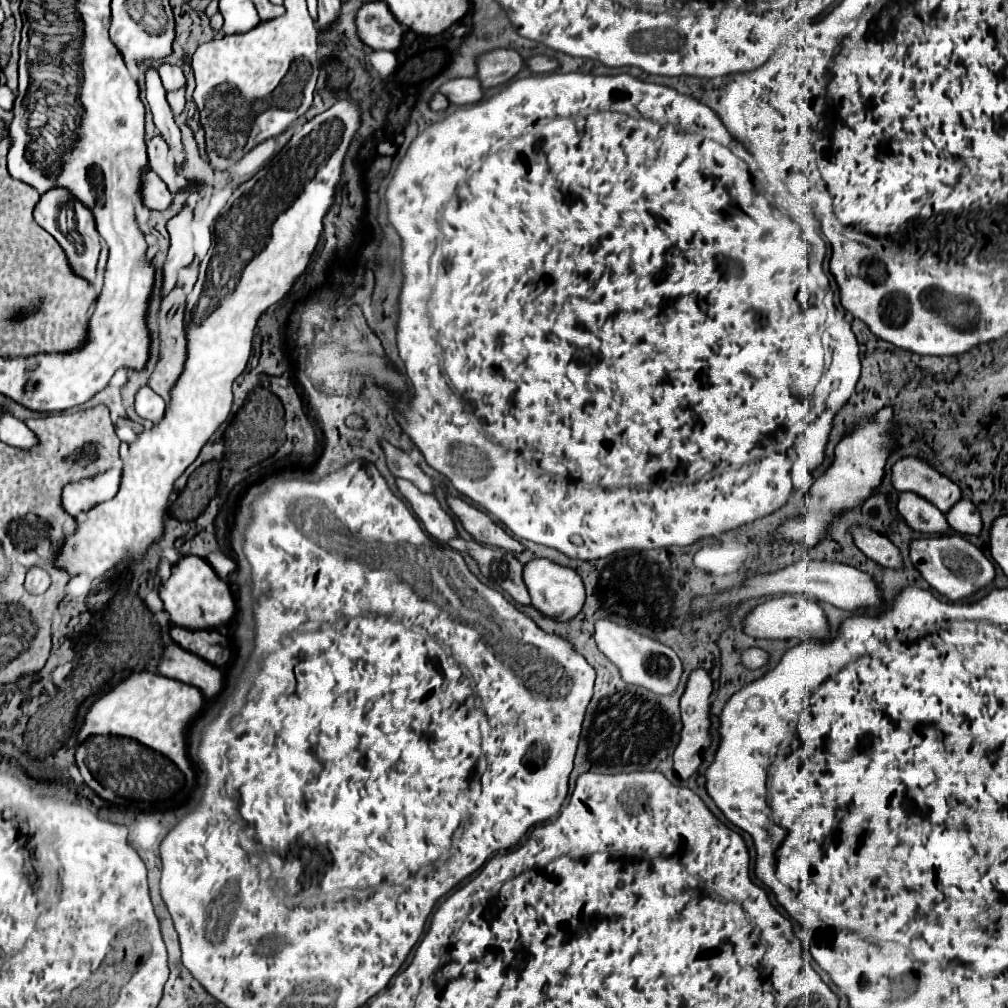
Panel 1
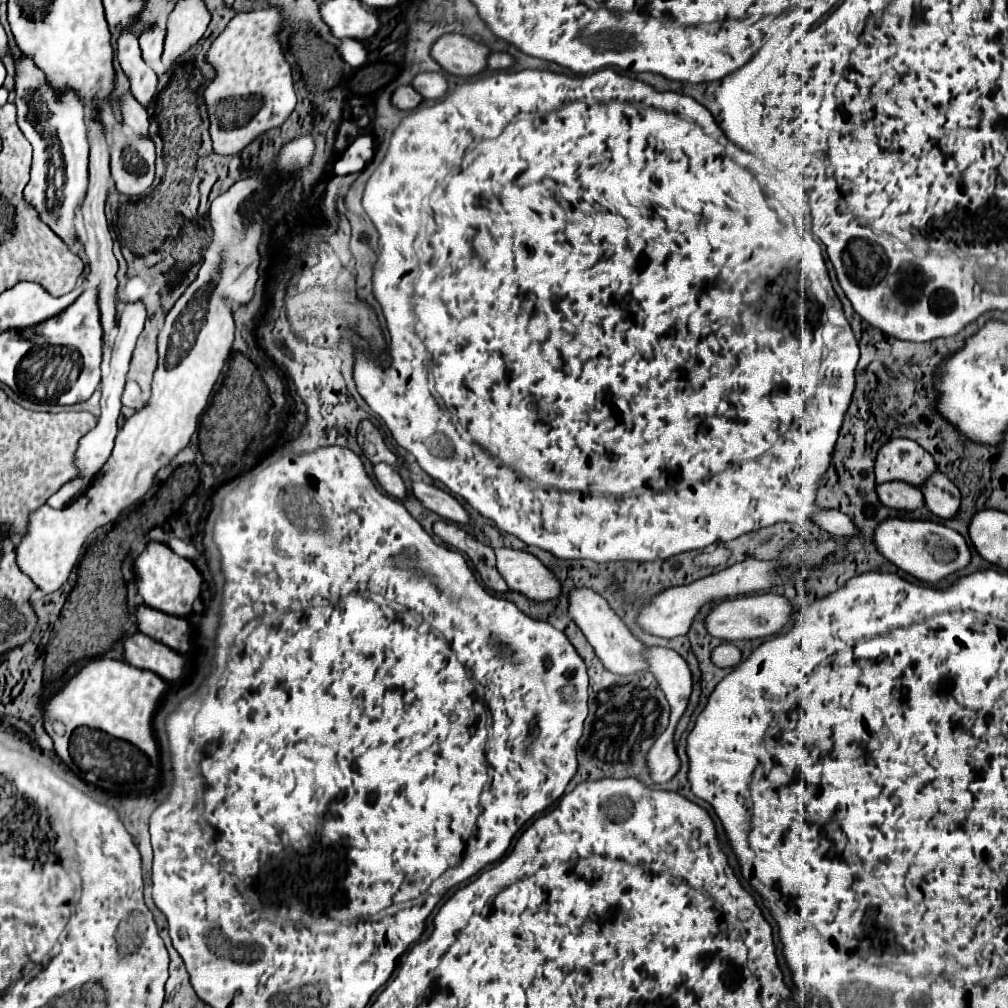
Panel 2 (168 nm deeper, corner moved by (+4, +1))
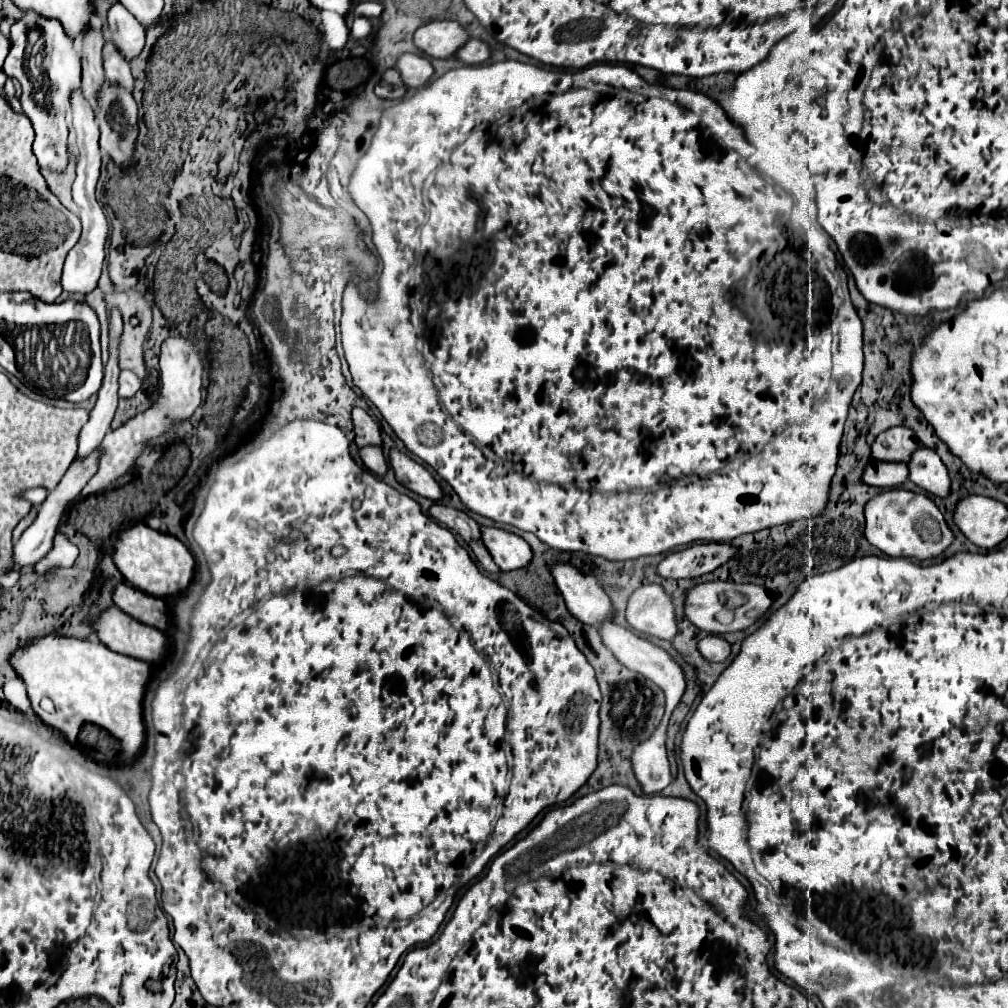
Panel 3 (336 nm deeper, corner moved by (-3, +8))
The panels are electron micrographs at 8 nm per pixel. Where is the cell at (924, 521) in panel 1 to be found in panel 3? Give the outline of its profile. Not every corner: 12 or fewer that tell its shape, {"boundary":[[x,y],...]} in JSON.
{"boundary":[[871,460],[863,482],[877,488],[899,488],[909,480],[903,462]]}

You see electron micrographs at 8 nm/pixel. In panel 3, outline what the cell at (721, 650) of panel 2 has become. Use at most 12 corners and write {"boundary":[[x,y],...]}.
{"boundary":[[707,636],[699,652],[709,662],[723,662],[731,644],[721,636]]}

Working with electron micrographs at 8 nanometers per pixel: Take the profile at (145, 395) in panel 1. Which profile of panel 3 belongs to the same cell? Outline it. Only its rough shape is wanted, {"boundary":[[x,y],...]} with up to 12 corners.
{"boundary":[[121,370],[119,396],[133,398],[143,380],[135,372]]}

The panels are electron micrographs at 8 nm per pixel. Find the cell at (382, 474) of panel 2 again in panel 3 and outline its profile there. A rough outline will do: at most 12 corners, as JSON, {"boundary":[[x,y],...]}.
{"boundary":[[379,446],[359,450],[363,464],[377,476],[385,476],[389,462]]}

